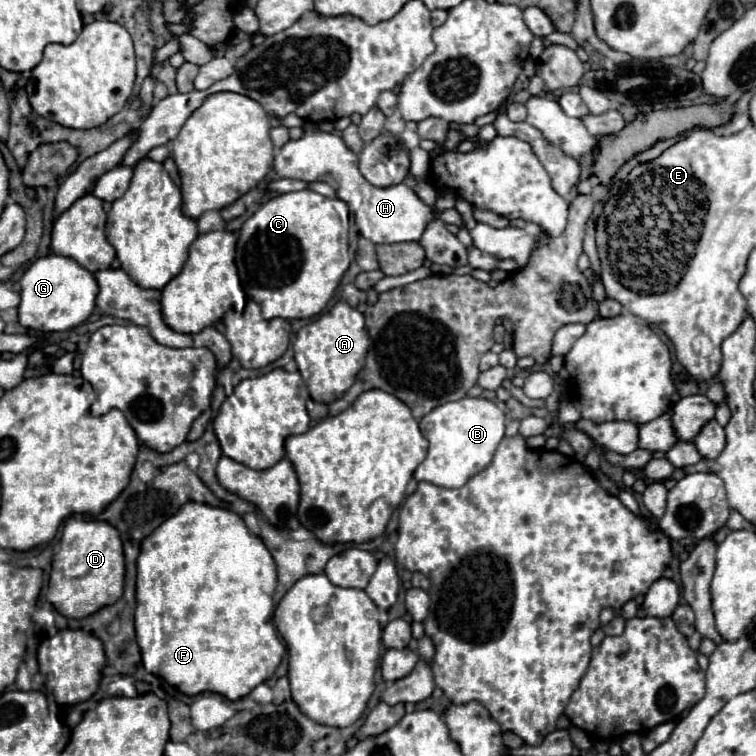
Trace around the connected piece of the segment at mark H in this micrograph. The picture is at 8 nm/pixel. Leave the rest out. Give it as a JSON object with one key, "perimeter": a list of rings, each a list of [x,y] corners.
{"perimeter":[[[360,178],[360,190],[362,190],[362,204],[356,216],[356,226],[364,238],[368,238],[374,244],[394,244],[394,242],[418,242],[428,220],[434,218],[434,210],[428,208],[412,188],[408,188],[404,182],[388,188],[376,188]]]}

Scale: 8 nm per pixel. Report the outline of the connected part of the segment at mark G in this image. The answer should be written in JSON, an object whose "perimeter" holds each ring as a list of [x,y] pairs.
{"perimeter":[[[44,256],[38,258],[22,276],[22,302],[18,306],[18,320],[24,328],[38,332],[62,332],[80,326],[94,312],[94,300],[98,294],[96,280],[92,272],[84,270],[78,262],[64,256]]]}

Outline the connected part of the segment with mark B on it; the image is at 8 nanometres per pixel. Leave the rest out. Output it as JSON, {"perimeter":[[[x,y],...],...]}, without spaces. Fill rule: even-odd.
{"perimeter":[[[482,396],[462,398],[436,406],[420,420],[420,430],[428,438],[430,448],[426,460],[416,468],[414,478],[418,482],[426,480],[444,488],[464,486],[468,478],[472,478],[492,462],[492,456],[500,440],[504,438],[504,424],[506,414],[502,412],[502,408]]]}

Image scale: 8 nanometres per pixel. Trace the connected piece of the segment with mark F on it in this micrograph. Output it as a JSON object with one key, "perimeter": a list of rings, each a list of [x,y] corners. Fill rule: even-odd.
{"perimeter":[[[188,502],[184,504],[172,518],[168,518],[168,522],[162,522],[144,542],[142,542],[142,550],[138,556],[138,584],[136,584],[136,640],[138,646],[142,650],[142,662],[144,668],[166,680],[168,684],[176,686],[182,694],[188,696],[196,696],[202,692],[216,692],[228,700],[240,700],[244,696],[248,696],[258,684],[266,682],[268,678],[272,678],[272,674],[276,672],[282,656],[286,654],[286,646],[282,642],[282,638],[278,636],[274,624],[272,624],[272,614],[274,614],[274,602],[272,602],[272,594],[276,590],[277,573],[276,564],[272,562],[272,556],[268,554],[268,550],[264,550],[264,542],[260,542],[258,536],[254,536],[244,520],[226,508],[214,508],[214,506],[204,506],[198,502]]]}

